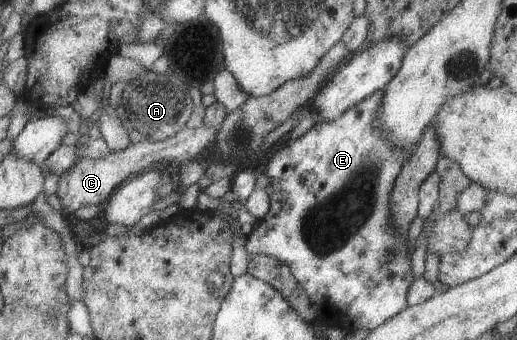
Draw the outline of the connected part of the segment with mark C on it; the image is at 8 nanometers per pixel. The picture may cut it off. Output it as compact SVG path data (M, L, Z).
M205 122L198 128L184 127L175 135L163 141L140 141L132 143L123 151L103 156L102 158L79 158L64 174L61 174L56 194L60 198L62 212L74 214L80 207L86 205L104 206L111 194L124 182L148 170L156 162L171 162L173 165L194 160L200 156L206 146L215 143L219 127L212 127Z

